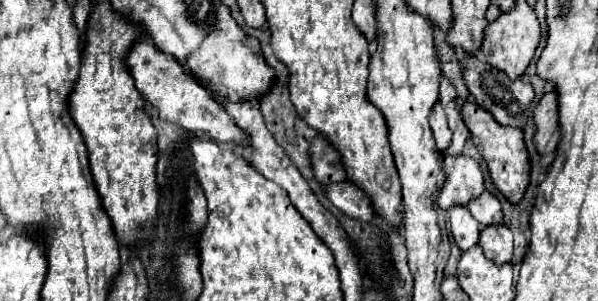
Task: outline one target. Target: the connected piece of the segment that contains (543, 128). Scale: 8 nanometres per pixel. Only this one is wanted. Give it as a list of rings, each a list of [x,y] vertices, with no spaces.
[[[547,89],[543,99],[537,103],[533,117],[535,117],[535,125],[537,125],[535,145],[537,145],[541,155],[547,155],[547,153],[557,149],[559,139],[561,139],[555,89]]]

